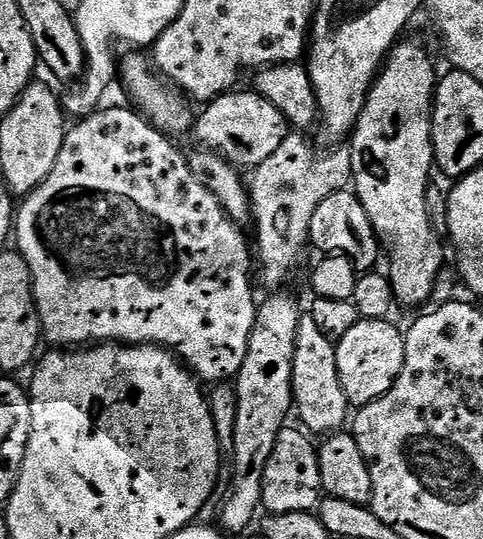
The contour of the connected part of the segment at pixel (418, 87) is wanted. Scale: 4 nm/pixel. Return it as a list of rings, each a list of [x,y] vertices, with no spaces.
[[[407,40],[397,42],[389,52],[380,73],[376,75],[364,110],[350,135],[354,193],[359,198],[362,208],[366,208],[366,216],[370,216],[386,258],[388,254],[386,273],[392,282],[396,301],[401,307],[420,306],[424,301],[427,303],[434,292],[436,277],[446,266],[444,246],[440,243],[441,235],[432,223],[432,217],[426,208],[426,195],[430,185],[428,177],[434,174],[432,108],[437,81],[436,66],[422,43]]]

